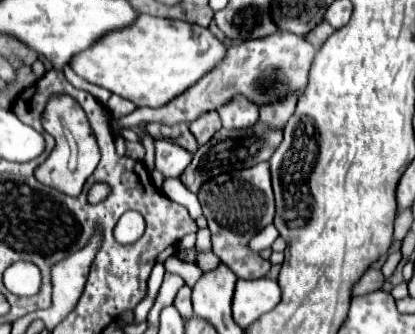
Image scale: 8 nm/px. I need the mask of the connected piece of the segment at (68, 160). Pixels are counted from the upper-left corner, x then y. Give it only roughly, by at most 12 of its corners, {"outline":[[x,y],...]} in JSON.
{"outline":[[52,95],[42,127],[56,139],[34,171],[78,197],[100,161],[96,135],[70,95]]}

